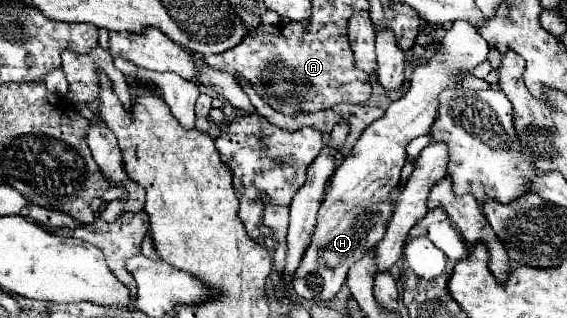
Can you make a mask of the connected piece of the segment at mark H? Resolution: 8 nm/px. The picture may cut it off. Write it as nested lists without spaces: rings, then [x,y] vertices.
[[[453,23],[437,55],[429,63],[415,69],[409,91],[387,107],[381,121],[375,121],[369,129],[365,129],[349,159],[345,159],[345,163],[335,169],[325,189],[325,199],[317,215],[317,227],[311,245],[305,251],[305,259],[297,269],[297,275],[291,281],[297,297],[307,301],[333,299],[345,283],[349,267],[383,239],[393,211],[389,195],[399,189],[399,175],[405,165],[407,143],[429,133],[433,119],[437,117],[437,95],[449,87],[457,87],[457,81],[483,63],[487,53],[487,41],[471,23]]]

